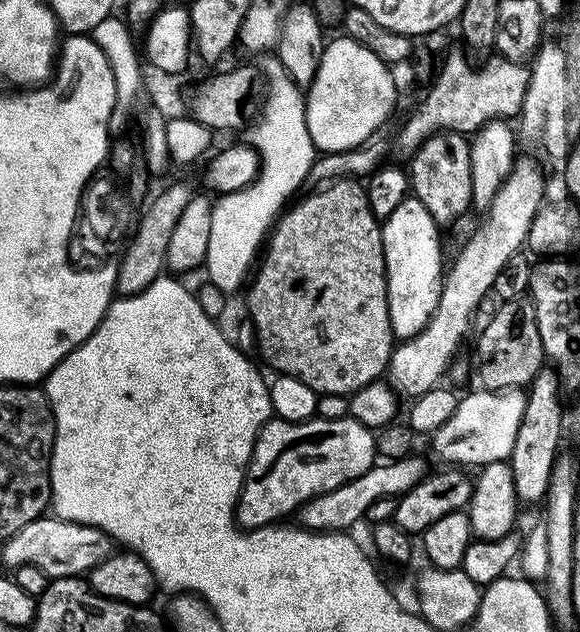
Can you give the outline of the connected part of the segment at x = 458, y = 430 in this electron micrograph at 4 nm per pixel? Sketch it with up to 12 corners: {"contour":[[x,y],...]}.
{"contour":[[476,389],[433,432],[449,465],[512,456],[526,392]]}

